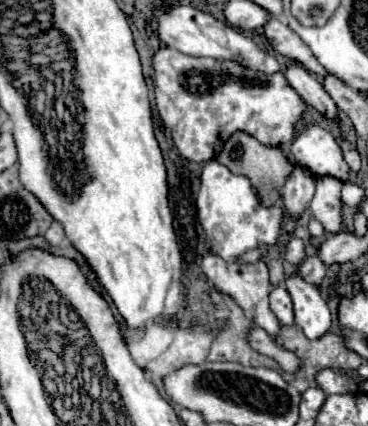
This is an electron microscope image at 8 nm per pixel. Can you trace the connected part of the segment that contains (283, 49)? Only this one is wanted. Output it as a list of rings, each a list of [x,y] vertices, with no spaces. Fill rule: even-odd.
[[[272,18],[266,22],[264,26],[264,34],[268,38],[268,42],[274,46],[276,52],[280,52],[282,56],[300,62],[308,72],[316,74],[320,80],[324,80],[328,76],[328,72],[316,62],[314,54],[310,54],[310,48],[302,42],[302,38],[298,38],[298,34],[294,34],[294,30],[290,30],[286,26],[286,22]]]

